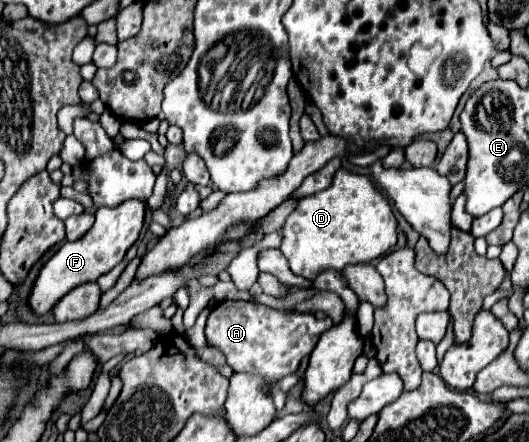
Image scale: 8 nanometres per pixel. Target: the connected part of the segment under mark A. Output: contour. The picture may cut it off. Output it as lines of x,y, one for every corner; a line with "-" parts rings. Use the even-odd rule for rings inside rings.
222,300
208,316
206,338
226,354
228,366
234,372
258,372
264,380
278,382
300,368
302,360
314,350
320,334
330,328
332,320
328,316
318,320
310,312
276,310
246,300

